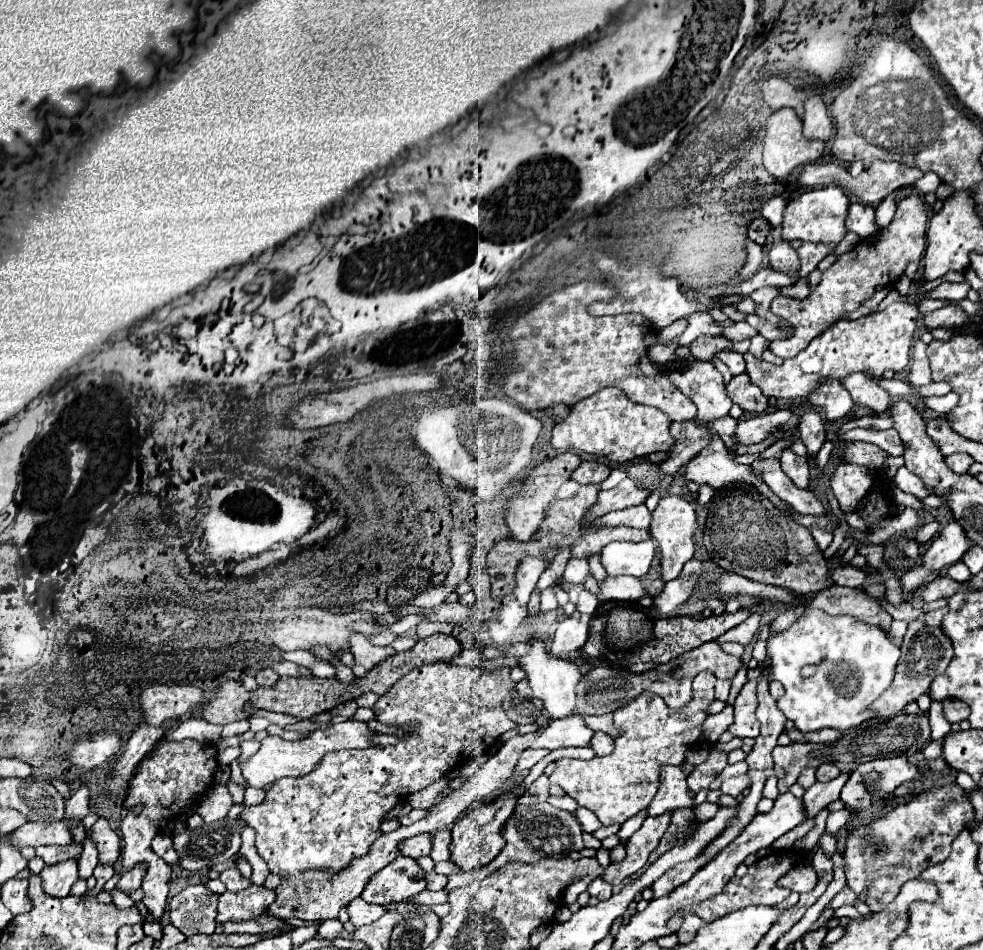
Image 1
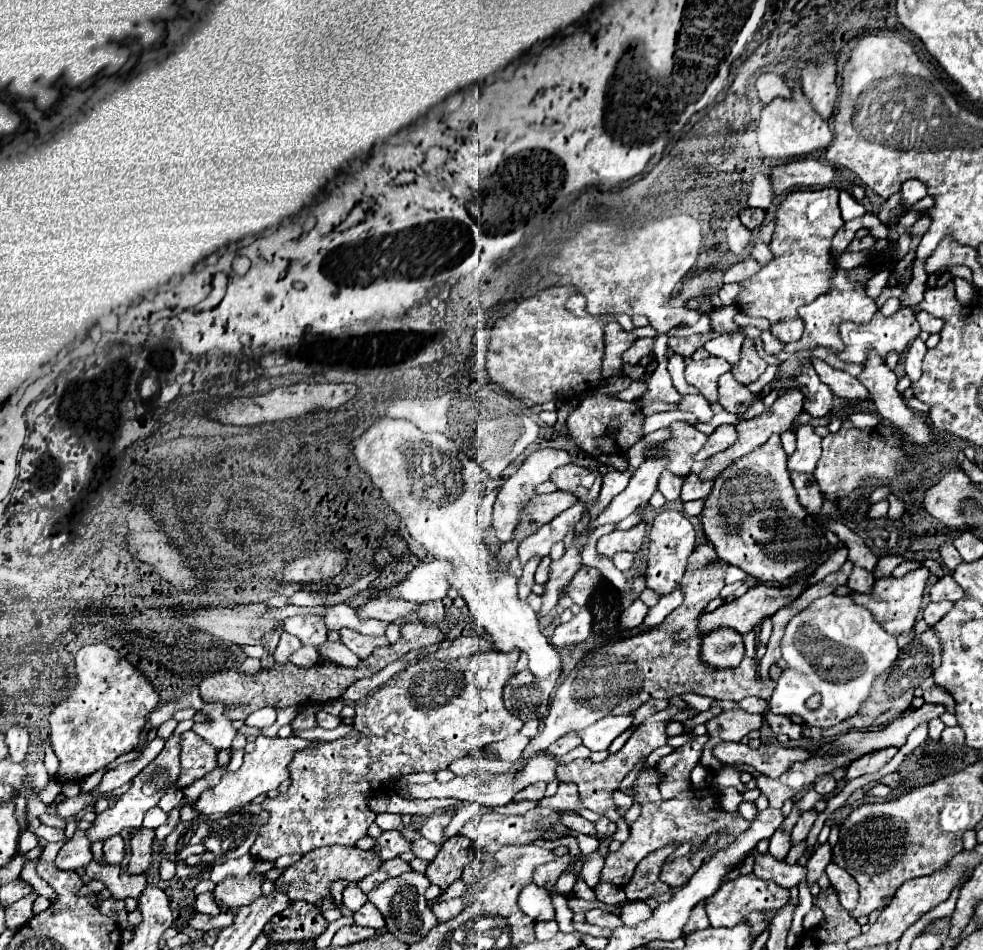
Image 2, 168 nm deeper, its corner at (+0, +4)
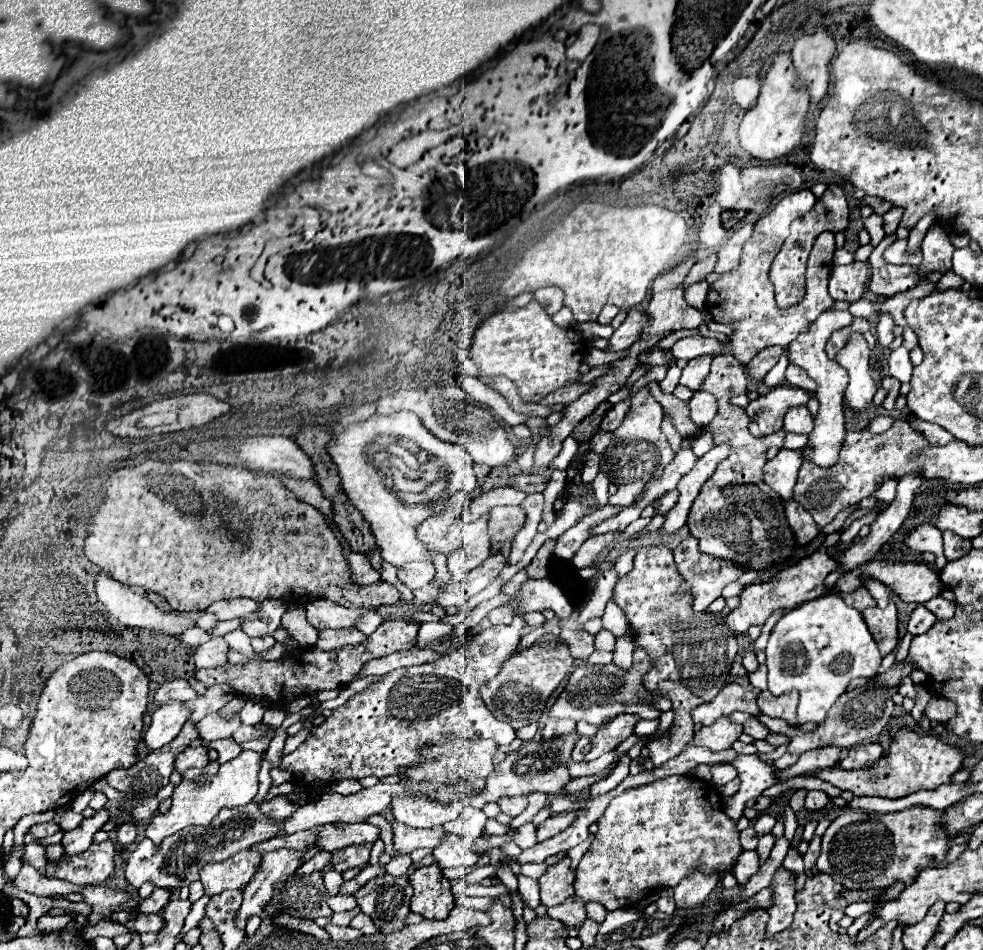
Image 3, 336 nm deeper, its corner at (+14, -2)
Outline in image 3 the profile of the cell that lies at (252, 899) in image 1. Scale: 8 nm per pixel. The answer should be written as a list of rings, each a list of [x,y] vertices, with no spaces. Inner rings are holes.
[[[254,850],[238,852],[218,864],[206,864],[200,870],[200,882],[208,896],[220,894],[224,890],[236,890],[246,886],[254,872],[260,868],[260,856]]]

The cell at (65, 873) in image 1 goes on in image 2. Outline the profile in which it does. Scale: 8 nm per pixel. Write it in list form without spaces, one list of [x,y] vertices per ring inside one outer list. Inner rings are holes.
[[[78,830],[78,832],[72,836],[72,840],[66,842],[66,844],[60,848],[60,852],[58,852],[56,860],[54,860],[54,866],[56,866],[58,870],[78,870],[78,868],[82,868],[86,862],[90,862],[90,860],[92,860],[90,842],[88,842],[86,834]]]

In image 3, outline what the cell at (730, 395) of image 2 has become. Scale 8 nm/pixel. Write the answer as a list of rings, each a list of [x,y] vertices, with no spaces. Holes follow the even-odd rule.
[[[694,392],[692,400],[688,402],[688,408],[690,408],[690,420],[696,426],[704,428],[714,418],[716,400],[714,396],[710,396],[710,392]]]

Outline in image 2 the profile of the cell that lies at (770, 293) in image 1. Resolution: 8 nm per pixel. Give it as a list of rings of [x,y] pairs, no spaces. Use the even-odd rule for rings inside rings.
[[[836,188],[790,192],[776,212],[776,230],[770,240],[774,260],[768,262],[758,274],[742,282],[744,290],[734,300],[738,310],[748,316],[762,316],[770,320],[772,334],[780,342],[798,340],[804,324],[800,322],[796,310],[828,292],[830,272],[836,268],[830,242],[842,224],[844,220],[840,216]]]

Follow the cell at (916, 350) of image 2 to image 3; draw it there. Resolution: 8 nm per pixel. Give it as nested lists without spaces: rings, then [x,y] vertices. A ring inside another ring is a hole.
[[[904,346],[892,350],[888,358],[888,374],[898,378],[900,382],[910,382],[912,378],[912,364],[908,358],[908,350]]]

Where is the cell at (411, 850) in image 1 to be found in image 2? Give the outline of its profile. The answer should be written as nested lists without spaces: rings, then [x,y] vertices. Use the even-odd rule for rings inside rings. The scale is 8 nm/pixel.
[[[388,830],[388,832],[382,832],[382,836],[376,840],[374,848],[380,850],[380,858],[390,860],[390,858],[396,858],[404,852],[410,852],[412,850],[412,840],[408,840],[398,830]]]

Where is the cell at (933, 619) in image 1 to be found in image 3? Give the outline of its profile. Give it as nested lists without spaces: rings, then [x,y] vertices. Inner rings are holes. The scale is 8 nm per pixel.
[[[916,606],[916,610],[912,612],[910,616],[910,622],[908,622],[908,632],[912,636],[918,636],[918,634],[924,634],[930,630],[930,626],[936,622],[936,616],[924,608],[924,606]]]

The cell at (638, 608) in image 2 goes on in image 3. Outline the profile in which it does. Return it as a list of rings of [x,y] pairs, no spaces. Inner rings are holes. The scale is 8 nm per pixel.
[[[602,630],[602,632],[596,634],[596,642],[594,642],[594,646],[596,646],[596,650],[612,652],[612,650],[614,650],[614,642],[616,642],[614,634],[608,632],[608,630]]]

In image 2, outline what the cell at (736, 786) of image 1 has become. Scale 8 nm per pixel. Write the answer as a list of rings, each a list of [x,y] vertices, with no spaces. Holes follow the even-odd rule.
[[[728,786],[728,788],[722,790],[722,794],[720,794],[720,806],[726,812],[736,812],[740,802],[742,802],[742,796],[740,796],[740,792],[734,786]]]

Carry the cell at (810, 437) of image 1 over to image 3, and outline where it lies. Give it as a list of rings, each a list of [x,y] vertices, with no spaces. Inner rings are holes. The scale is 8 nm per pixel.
[[[780,450],[768,464],[762,468],[764,482],[770,484],[770,488],[780,496],[780,502],[786,502],[792,498],[792,488],[798,478],[802,458],[800,450]]]

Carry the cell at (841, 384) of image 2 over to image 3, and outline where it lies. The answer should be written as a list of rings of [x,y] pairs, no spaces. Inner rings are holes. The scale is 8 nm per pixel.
[[[788,364],[786,382],[790,386],[796,386],[796,388],[802,388],[802,390],[808,390],[808,392],[814,392],[814,388],[816,388],[814,380],[810,380],[810,376],[806,376],[806,372],[800,370],[796,364]]]

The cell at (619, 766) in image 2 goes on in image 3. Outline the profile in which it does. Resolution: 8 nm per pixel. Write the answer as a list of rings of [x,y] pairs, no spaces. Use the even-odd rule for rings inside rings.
[[[576,812],[550,816],[550,820],[542,822],[542,824],[536,828],[536,842],[544,842],[544,840],[560,834],[562,830],[566,830],[566,826],[570,826],[570,822],[574,820],[574,816],[576,816]]]

